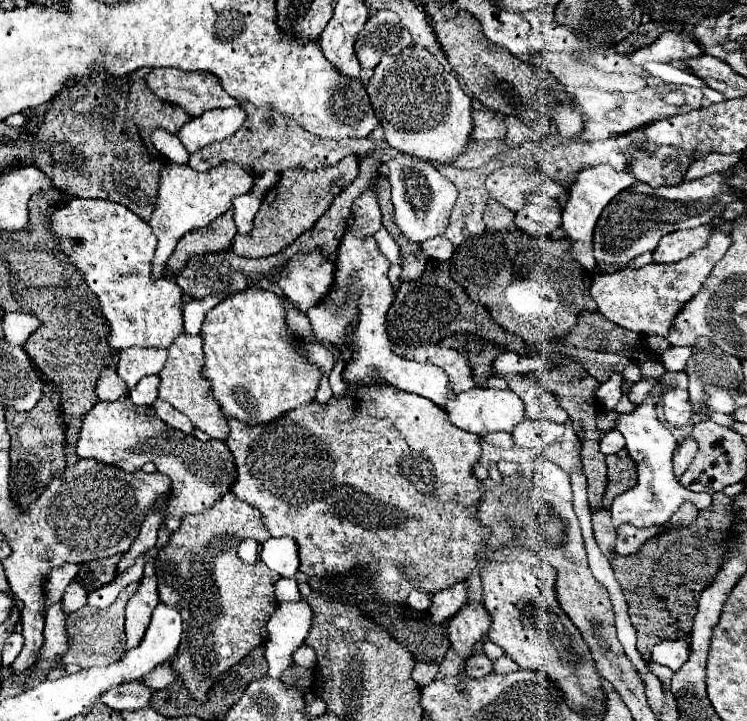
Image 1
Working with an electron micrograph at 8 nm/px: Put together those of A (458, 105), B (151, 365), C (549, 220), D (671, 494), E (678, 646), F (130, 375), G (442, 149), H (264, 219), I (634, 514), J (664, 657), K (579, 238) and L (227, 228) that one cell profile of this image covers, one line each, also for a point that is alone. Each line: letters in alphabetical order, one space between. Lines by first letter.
A G
B F
C
D I
E J
H
K
L

